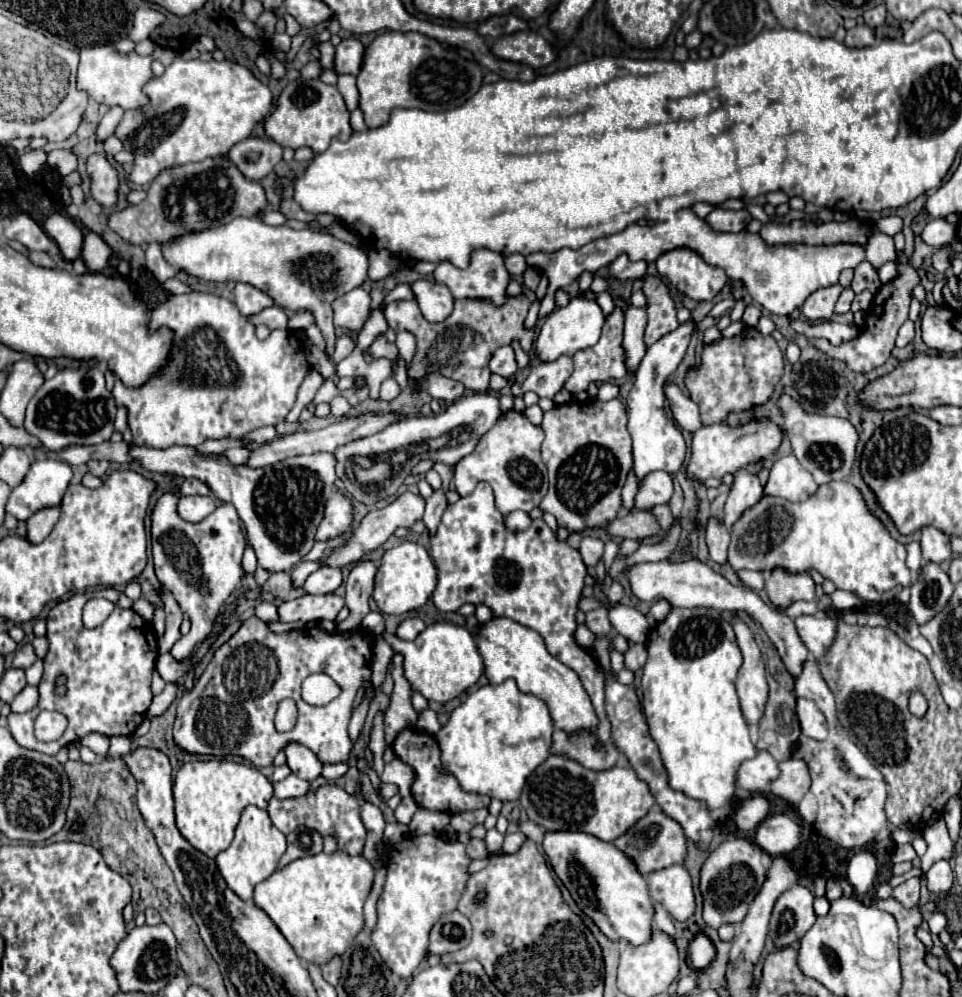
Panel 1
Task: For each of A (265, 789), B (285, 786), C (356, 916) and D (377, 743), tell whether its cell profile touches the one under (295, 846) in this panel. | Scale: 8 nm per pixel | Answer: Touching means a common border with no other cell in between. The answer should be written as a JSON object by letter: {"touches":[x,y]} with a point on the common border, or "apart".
{"A":"apart","B":"apart","C":{"touches":[299,858]},"D":"apart"}

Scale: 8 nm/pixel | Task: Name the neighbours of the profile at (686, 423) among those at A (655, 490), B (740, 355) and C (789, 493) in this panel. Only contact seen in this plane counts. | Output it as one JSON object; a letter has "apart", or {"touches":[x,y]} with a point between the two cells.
{"A":"apart","B":{"touches":[697,405]},"C":"apart"}

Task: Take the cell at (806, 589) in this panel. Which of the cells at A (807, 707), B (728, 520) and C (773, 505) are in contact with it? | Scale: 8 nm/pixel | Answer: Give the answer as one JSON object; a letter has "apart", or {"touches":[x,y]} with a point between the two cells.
{"A":"apart","B":"apart","C":{"touches":[786,569]}}

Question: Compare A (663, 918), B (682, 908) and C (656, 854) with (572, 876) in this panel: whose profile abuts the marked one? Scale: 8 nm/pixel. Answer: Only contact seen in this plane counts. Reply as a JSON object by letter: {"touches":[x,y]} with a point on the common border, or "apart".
{"A":{"touches":[653,913]},"B":{"touches":[648,891]},"C":{"touches":[631,859]}}

